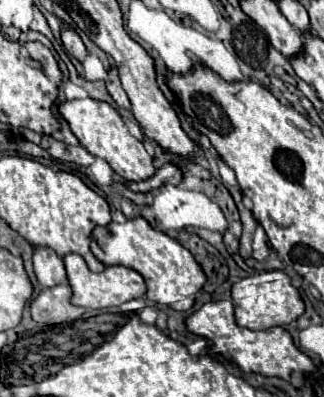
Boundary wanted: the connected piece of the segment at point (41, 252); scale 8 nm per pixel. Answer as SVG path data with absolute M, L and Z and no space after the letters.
M37 247L33 253L33 269L35 277L43 287L53 287L59 283L67 283L67 273L63 259L49 247Z

